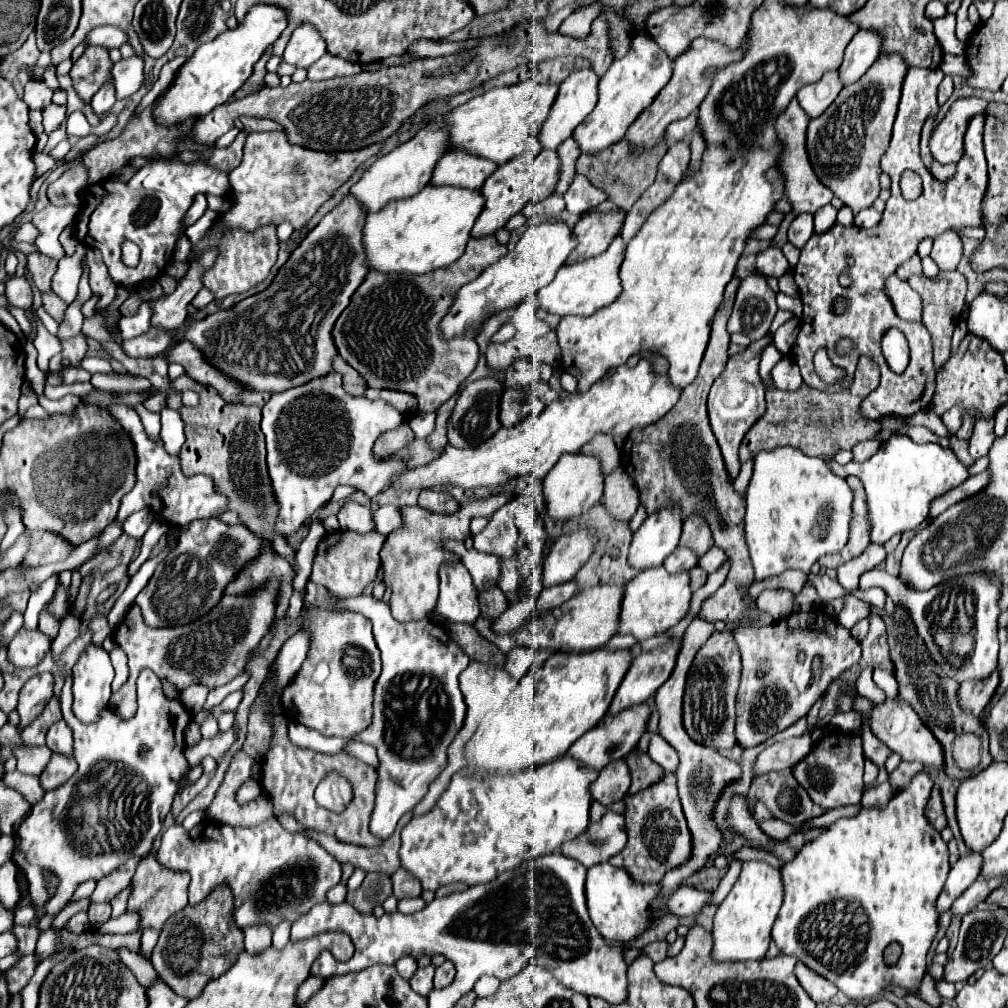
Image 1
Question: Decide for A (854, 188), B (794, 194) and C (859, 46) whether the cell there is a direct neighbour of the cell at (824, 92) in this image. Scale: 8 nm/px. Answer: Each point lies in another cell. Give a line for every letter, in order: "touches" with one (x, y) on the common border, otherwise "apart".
A: touches (828, 106)
B: touches (802, 108)
C: touches (839, 79)

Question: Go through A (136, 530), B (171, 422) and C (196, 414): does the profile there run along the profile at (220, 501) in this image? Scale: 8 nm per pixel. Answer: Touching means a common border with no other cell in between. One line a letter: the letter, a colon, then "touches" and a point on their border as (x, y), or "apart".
A: touches (140, 510)
B: touches (166, 450)
C: touches (208, 477)

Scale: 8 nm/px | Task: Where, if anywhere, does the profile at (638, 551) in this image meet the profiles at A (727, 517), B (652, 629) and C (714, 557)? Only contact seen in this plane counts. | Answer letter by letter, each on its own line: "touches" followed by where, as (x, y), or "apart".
A: touches (669, 506)
B: touches (650, 568)
C: apart

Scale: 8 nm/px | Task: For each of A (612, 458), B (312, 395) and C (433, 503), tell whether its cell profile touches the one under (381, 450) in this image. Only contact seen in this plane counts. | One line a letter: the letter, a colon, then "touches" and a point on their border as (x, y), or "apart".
A: apart
B: touches (378, 438)
C: apart

